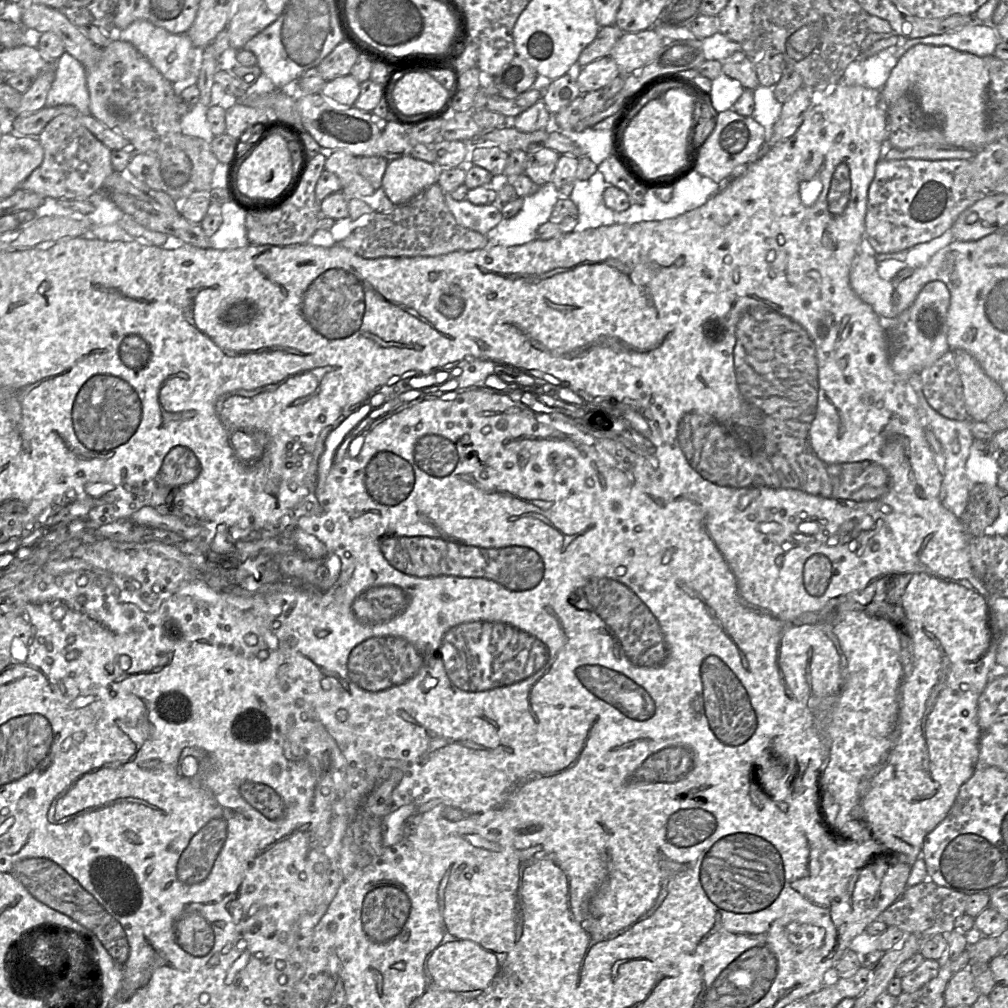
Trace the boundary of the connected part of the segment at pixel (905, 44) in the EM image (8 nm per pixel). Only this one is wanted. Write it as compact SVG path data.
M975 21L954 32L947 32L941 35L932 35L922 38L902 38L899 46L889 47L886 50L896 58L900 58L911 47L918 44L934 46L950 46L956 50L974 54L979 57L993 55L999 37L990 23L979 23Z

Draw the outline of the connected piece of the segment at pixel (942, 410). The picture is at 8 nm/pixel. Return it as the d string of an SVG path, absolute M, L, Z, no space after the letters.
M952 349L925 367L920 376L923 394L934 410L949 419L968 419L963 386Z

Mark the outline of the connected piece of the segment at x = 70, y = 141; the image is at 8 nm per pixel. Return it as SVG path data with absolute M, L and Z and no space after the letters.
M67 115L52 119L38 136L44 150L43 162L38 166L19 188L34 192L44 198L56 200L87 200L103 187L106 178L113 173L111 150L99 141L85 126Z

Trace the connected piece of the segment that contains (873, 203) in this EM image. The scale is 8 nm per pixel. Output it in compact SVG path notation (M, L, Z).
M967 159L949 160L879 160L868 191L865 216L865 245L876 254L908 251L950 231L958 216L980 197L988 194L976 186Z

